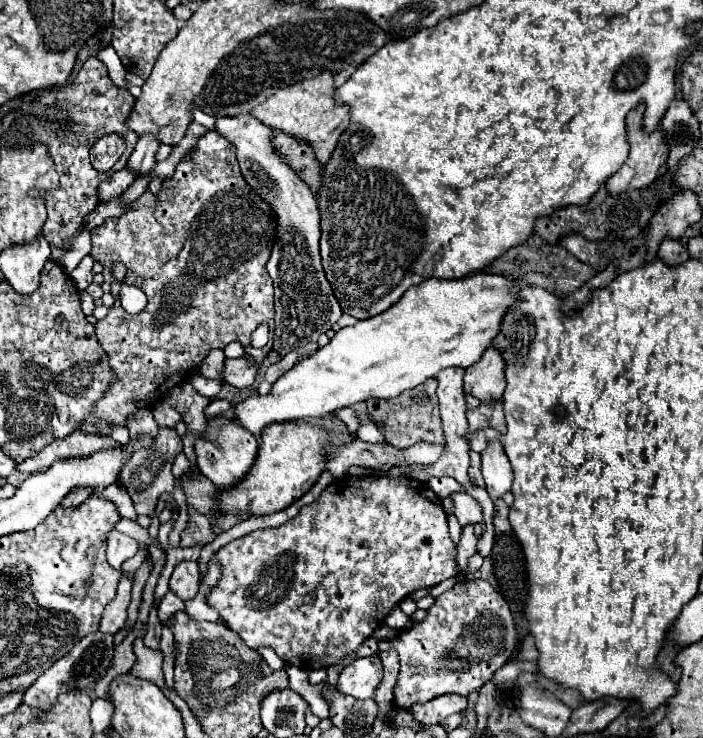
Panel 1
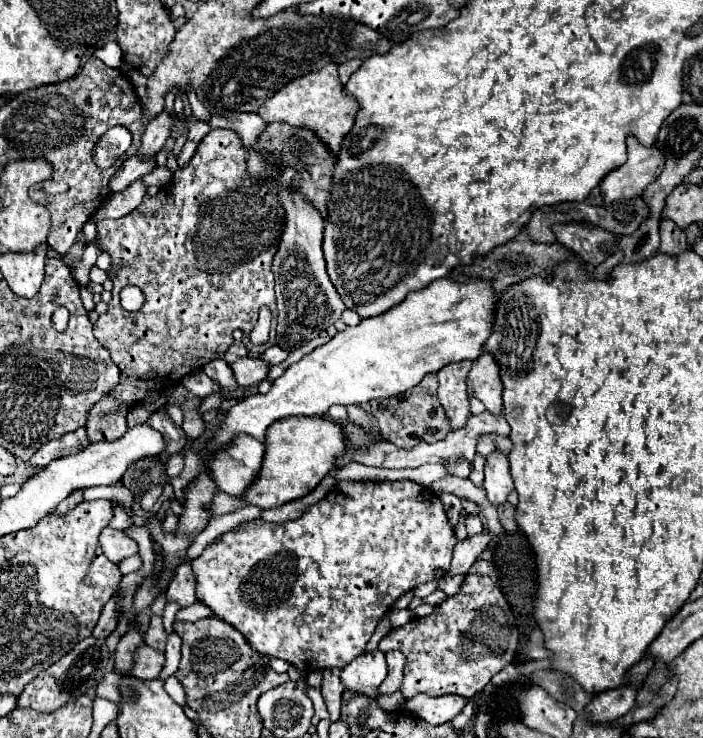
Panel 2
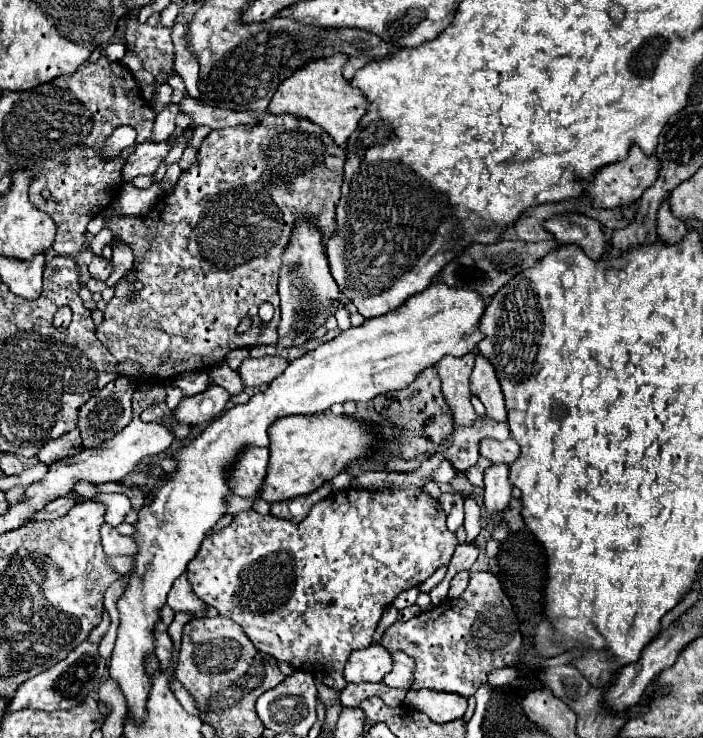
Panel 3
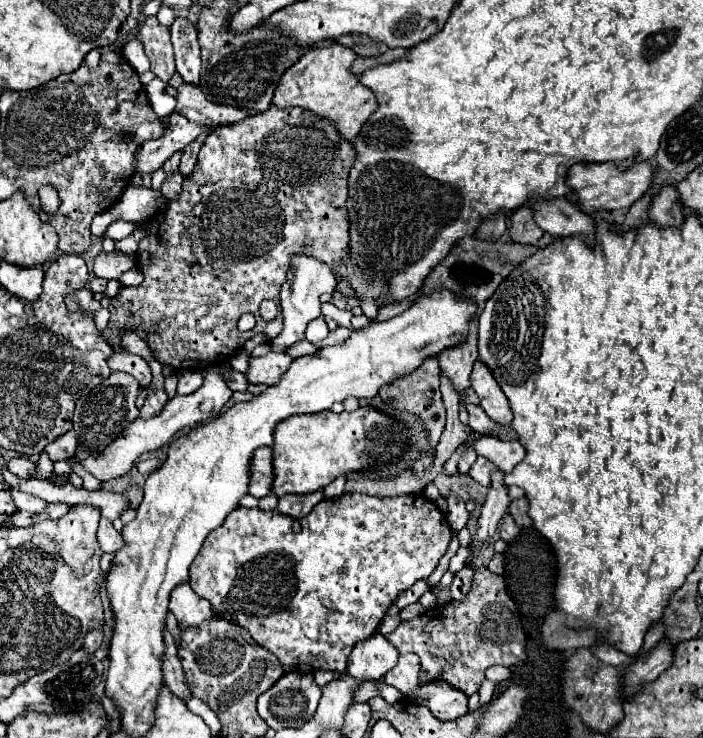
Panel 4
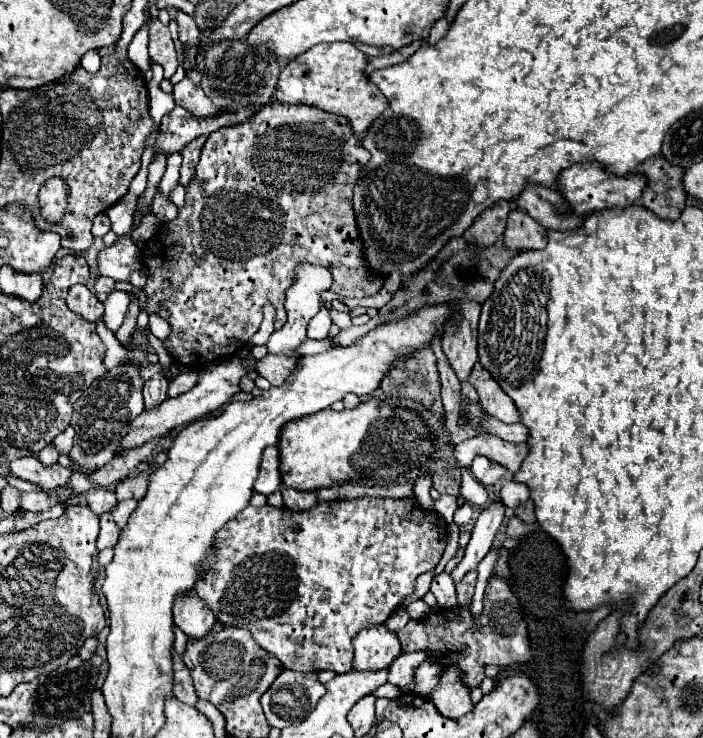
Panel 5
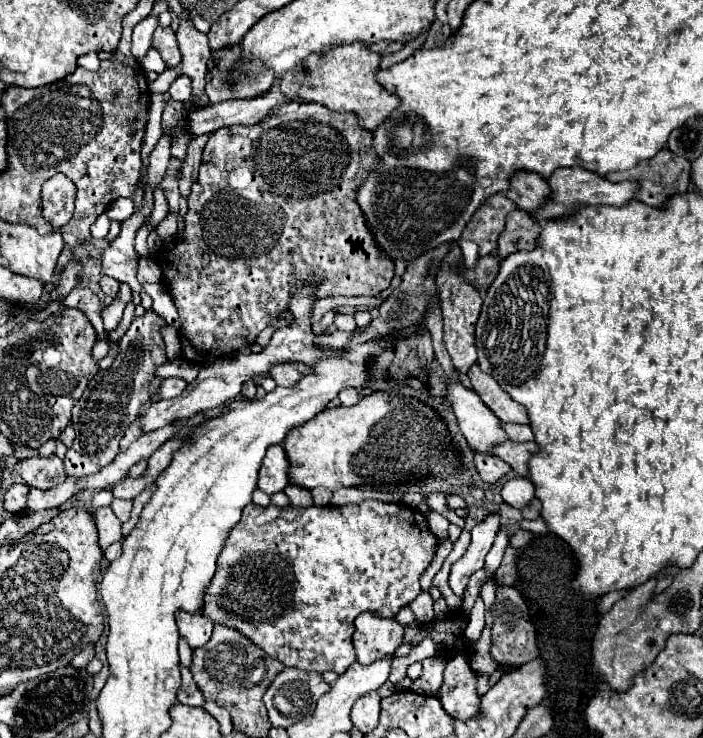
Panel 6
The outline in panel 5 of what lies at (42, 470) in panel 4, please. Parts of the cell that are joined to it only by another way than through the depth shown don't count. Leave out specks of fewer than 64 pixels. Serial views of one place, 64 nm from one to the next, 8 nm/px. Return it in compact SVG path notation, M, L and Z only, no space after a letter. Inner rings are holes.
M52 444L46 446L38 453L38 459L45 465L51 466L58 461L58 452Z

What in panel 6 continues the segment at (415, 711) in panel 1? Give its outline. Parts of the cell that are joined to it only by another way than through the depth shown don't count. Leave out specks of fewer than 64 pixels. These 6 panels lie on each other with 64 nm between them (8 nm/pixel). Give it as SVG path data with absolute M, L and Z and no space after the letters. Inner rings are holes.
M456 652L444 670L444 684L440 688L440 702L444 710L456 720L472 720L480 716L480 696L476 692L476 672L470 668L468 656Z

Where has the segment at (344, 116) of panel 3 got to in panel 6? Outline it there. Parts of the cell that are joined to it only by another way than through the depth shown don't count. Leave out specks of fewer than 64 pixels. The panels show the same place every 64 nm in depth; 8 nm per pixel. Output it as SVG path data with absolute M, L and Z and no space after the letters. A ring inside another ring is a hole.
M364 42L344 44L328 52L324 60L308 60L302 70L298 68L298 72L288 72L288 76L280 80L280 86L282 92L290 98L300 98L304 102L320 102L330 110L338 112L354 112L360 116L360 124L364 128L374 130L376 124L382 124L392 114L392 110L402 104L396 94L386 92L384 86L376 80L376 74L380 70L380 58L382 54L372 52Z

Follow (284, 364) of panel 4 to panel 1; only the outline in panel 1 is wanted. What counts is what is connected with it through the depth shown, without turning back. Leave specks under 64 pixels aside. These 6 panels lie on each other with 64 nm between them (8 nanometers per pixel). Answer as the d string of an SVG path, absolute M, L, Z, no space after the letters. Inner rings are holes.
M236 358L236 360L226 360L226 370L224 370L224 380L236 388L250 388L256 380L258 368L250 358Z

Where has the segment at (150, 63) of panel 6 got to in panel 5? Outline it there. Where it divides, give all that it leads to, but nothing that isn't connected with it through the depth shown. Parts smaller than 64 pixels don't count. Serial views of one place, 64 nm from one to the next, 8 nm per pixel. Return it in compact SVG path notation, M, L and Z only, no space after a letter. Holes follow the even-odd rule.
M152 62L152 72L154 76L152 80L147 83L149 96L149 114L156 124L160 124L164 112L170 112L176 106L175 100L171 94L167 94L160 90L160 80L164 78L164 70Z

